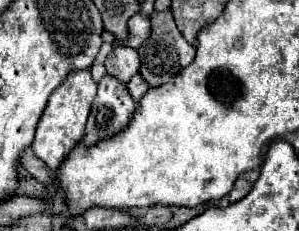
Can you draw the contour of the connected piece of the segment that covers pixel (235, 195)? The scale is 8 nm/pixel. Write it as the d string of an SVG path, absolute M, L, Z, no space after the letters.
M246 171L246 173L242 173L236 179L234 189L230 191L230 201L234 203L234 201L240 201L242 197L246 197L246 193L252 189L252 185L254 185L256 179L258 179L258 171Z

